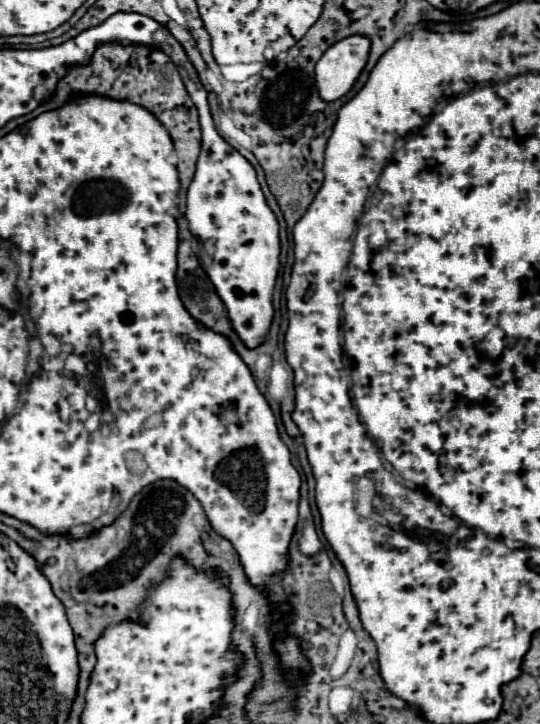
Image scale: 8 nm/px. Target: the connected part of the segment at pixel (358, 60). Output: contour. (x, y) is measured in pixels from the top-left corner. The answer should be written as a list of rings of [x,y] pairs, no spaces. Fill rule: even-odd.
[[[350,36],[324,52],[316,64],[316,88],[324,102],[340,100],[350,92],[368,60],[368,48],[368,38]]]

